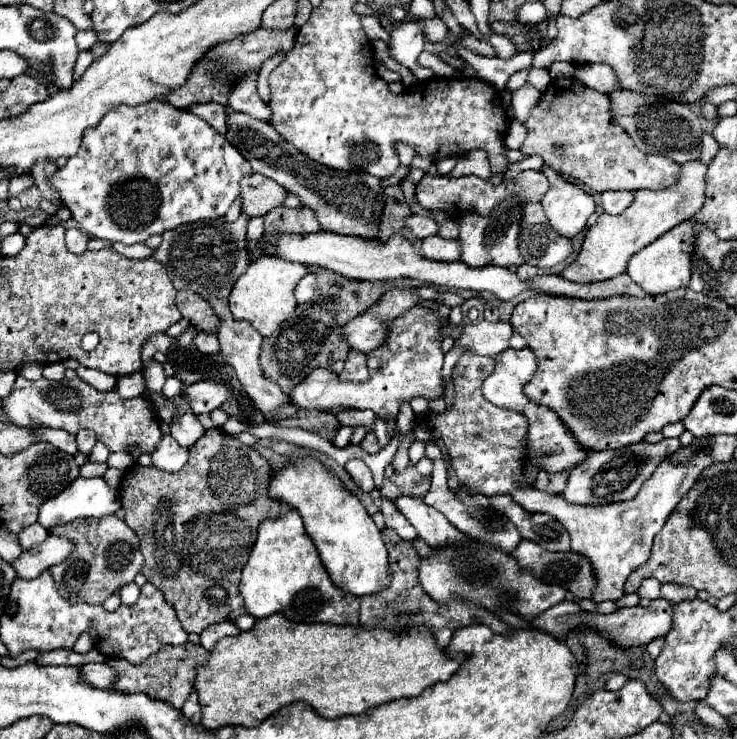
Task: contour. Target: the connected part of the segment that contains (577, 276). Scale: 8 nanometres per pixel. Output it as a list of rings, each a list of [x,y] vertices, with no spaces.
[[[691,160],[681,164],[679,178],[673,186],[665,190],[635,190],[633,202],[617,216],[611,214],[599,214],[595,226],[591,226],[585,234],[581,252],[577,254],[575,262],[569,264],[561,276],[579,282],[579,284],[589,284],[589,282],[601,282],[609,280],[613,276],[619,276],[625,272],[629,258],[657,240],[661,234],[671,230],[683,220],[691,220],[693,214],[701,208],[705,202],[705,182],[703,176],[707,172],[707,166],[701,160]]]

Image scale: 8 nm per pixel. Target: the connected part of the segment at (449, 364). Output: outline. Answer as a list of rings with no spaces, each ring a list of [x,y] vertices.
[[[479,322],[479,324],[467,324],[463,328],[461,338],[455,342],[451,352],[445,354],[443,362],[443,388],[449,382],[449,374],[461,356],[463,350],[473,350],[483,356],[497,356],[505,348],[509,348],[509,338],[513,336],[513,326],[509,322]]]

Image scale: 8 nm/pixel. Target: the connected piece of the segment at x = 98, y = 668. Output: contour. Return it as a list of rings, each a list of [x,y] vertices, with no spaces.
[[[87,664],[85,668],[85,680],[91,680],[95,688],[109,688],[117,682],[117,670],[109,664]]]

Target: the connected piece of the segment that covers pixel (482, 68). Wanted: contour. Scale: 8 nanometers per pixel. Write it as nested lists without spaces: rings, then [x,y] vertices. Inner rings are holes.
[[[459,48],[459,56],[465,58],[465,60],[477,70],[477,74],[479,74],[485,82],[493,84],[499,92],[505,90],[507,80],[509,80],[517,70],[531,68],[531,62],[533,62],[533,52],[519,52],[519,54],[515,54],[513,58],[503,60],[503,58],[497,58],[497,56],[495,56],[495,58],[487,58],[487,56],[479,56],[479,54],[475,56],[475,54],[471,54],[469,50]]]

